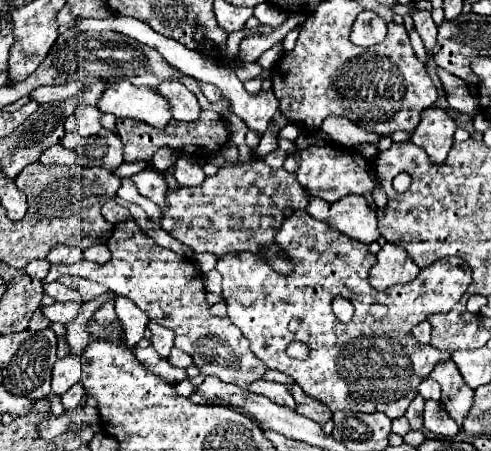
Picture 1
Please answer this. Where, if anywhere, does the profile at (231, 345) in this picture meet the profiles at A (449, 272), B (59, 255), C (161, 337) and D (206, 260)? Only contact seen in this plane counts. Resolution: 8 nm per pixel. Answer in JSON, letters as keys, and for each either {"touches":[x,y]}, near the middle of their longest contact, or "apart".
{"A":{"touches":[248,341]},"B":{"touches":[67,263]},"C":{"touches":[166,327]},"D":{"touches":[195,267]}}

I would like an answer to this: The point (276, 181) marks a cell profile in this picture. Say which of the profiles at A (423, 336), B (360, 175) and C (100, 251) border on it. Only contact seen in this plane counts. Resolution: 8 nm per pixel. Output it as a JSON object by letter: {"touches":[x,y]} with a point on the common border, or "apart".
{"A":"apart","B":{"touches":[297,180]},"C":"apart"}

